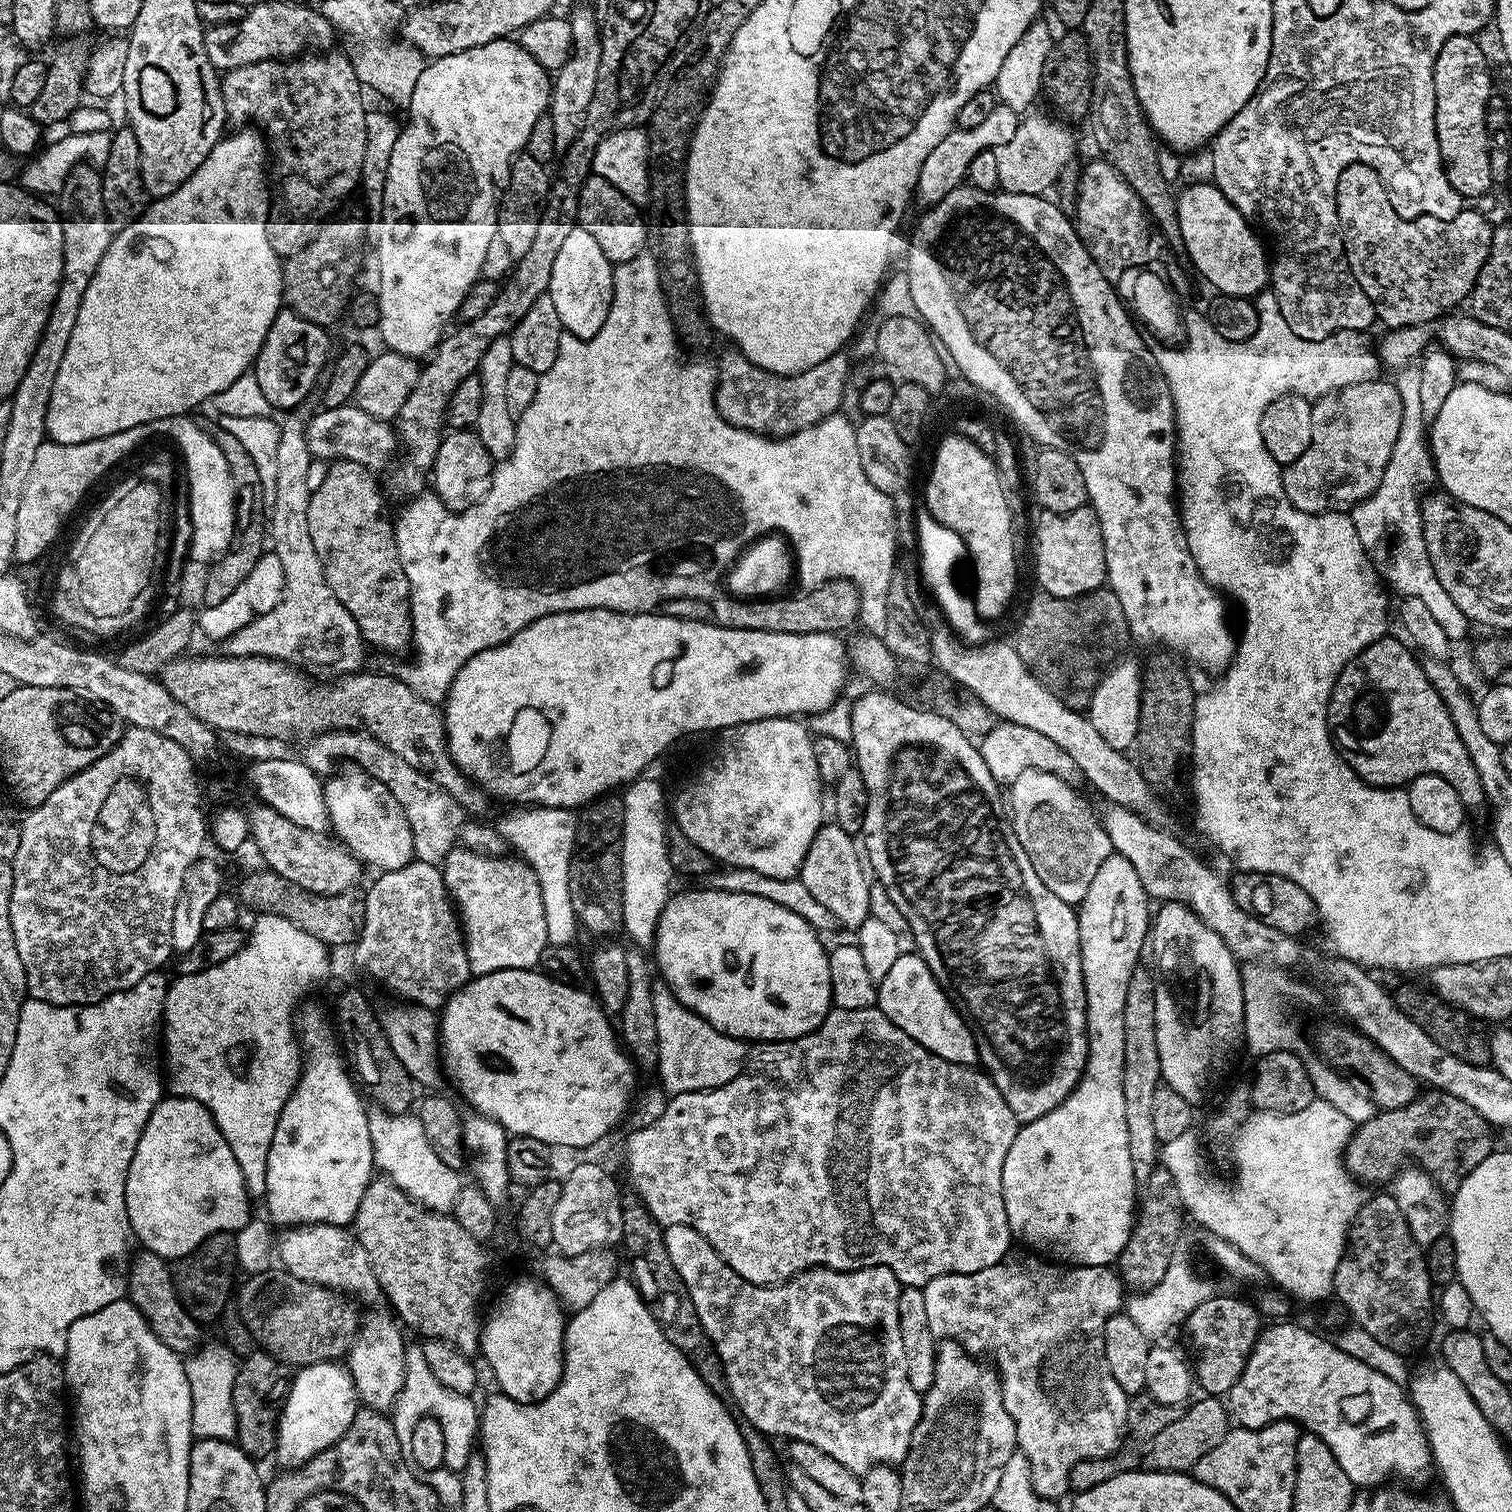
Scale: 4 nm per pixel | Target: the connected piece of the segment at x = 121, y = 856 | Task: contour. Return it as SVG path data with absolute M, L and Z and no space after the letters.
M124 776L120 780L114 780L109 784L108 796L100 801L100 812L96 812L96 828L100 828L100 840L108 844L108 848L92 848L92 852L100 852L100 864L104 864L104 856L108 856L108 864L144 864L144 860L152 860L152 856L162 853L158 848L136 848L136 836L144 832L144 840L152 844L152 840L159 840L158 830L162 828L156 820L154 808L152 808L152 794L150 784L144 784L144 780L128 780L124 784Z

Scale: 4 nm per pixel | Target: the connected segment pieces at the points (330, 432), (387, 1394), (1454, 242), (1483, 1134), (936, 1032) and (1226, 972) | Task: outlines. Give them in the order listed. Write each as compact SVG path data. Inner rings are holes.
M346 403L340 408L324 408L306 424L308 448L313 457L325 462L353 460L369 470L384 468L398 452L398 433L389 421L379 420L361 408Z
M387 1307L363 1317L360 1331L346 1353L346 1367L356 1387L359 1403L376 1412L387 1413L395 1405L404 1385L404 1354L406 1343L401 1325Z
M1351 164L1346 166L1346 170L1342 170L1336 183L1336 209L1348 268L1354 274L1358 286L1362 286L1366 298L1370 298L1376 311L1376 319L1381 325L1385 324L1385 329L1431 325L1449 311L1447 308L1455 300L1467 301L1471 297L1472 287L1480 276L1492 246L1494 224L1483 212L1465 210L1452 220L1433 216L1403 220L1394 210L1382 178L1375 168L1365 164Z
M1424 1090L1405 1108L1377 1111L1370 1122L1355 1125L1344 1148L1344 1166L1348 1173L1365 1185L1387 1185L1401 1167L1415 1162L1429 1172L1445 1193L1455 1194L1458 1186L1494 1151L1494 1129L1488 1121L1454 1094Z
M918 954L900 955L898 962L894 962L894 967L886 973L886 978L878 982L876 1004L880 1012L886 1014L894 1026L898 1026L898 1030L910 1034L914 1042L938 1054L938 1058L951 1064L972 1066L977 1063L976 1037L973 1036L972 1029L960 1011L952 1005L944 988L934 978L930 966L926 966Z
M1164 902L1157 908L1160 909L1157 912L1155 909L1154 919L1150 924L1150 948L1153 948L1160 955L1160 974L1158 972L1160 981L1156 989L1156 1018L1154 1021L1156 1041L1158 1042L1158 1058L1160 1059L1160 1074L1163 1083L1170 1085L1174 1090L1178 1090L1178 1094L1182 1094L1182 1098L1186 1098L1193 1106L1196 1106L1199 1105L1199 1100L1207 1094L1208 1087L1212 1084L1212 1079L1227 1066L1228 1059L1236 1052L1236 1047L1239 1044L1241 1047L1242 1041L1245 1039L1244 1006L1246 1001L1244 999L1242 968L1236 957L1233 956L1232 951L1226 946L1226 942L1222 942L1222 938L1218 938L1218 934L1214 934L1214 930L1210 930L1210 926L1202 923L1185 904Z

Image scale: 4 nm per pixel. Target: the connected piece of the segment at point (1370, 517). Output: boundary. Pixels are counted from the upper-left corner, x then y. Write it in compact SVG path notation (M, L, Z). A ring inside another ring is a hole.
M1418 366L1401 368L1395 373L1394 383L1402 400L1401 430L1378 488L1356 504L1350 515L1358 542L1362 542L1383 583L1389 589L1397 588L1401 597L1422 598L1422 602L1426 602L1426 610L1430 610L1430 614L1434 614L1435 620L1442 625L1442 630L1446 630L1449 641L1456 642L1467 634L1470 622L1466 614L1458 610L1454 598L1442 590L1434 574L1434 566L1430 566L1430 554L1426 554L1426 538L1422 534L1420 501L1429 487L1428 472L1430 476L1433 463L1430 440L1422 418L1422 370Z

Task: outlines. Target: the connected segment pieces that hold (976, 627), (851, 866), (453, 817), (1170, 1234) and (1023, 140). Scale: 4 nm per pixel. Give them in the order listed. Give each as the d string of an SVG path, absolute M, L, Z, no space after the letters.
M922 512L918 518L918 544L924 576L932 586L936 598L947 616L945 617L947 623L966 644L978 646L989 643L993 639L991 630L993 627L978 616L975 597L969 587L968 589L964 588L958 574L961 562L964 562L967 557L964 540L958 534L954 534L948 527L942 526L927 512Z
M824 822L817 830L814 842L810 842L810 850L798 873L798 879L806 886L806 890L810 890L810 894L814 894L814 898L822 902L822 906L826 906L829 917L834 920L836 918L850 932L857 931L862 922L871 915L871 881L863 867L865 865L855 839L834 822Z
M333 730L321 732L319 736L311 737L302 753L302 759L313 772L324 774L329 771L335 760L349 760L349 765L355 766L359 771L367 772L394 798L398 798L398 806L406 814L406 822L410 822L410 834L414 838L415 859L434 864L443 865L444 859L452 852L457 845L458 833L466 823L466 813L460 804L450 794L446 794L431 780L425 773L414 770L410 762L398 758L386 746L378 743L373 736L363 730Z
M1157 1166L1150 1178L1146 1178L1139 1193L1138 1211L1134 1217L1132 1233L1118 1261L1118 1275L1127 1287L1129 1284L1132 1290L1145 1290L1162 1282L1166 1268L1177 1251L1176 1243L1180 1240L1184 1220L1186 1221L1184 1203L1178 1194L1174 1177L1170 1175L1170 1170Z
M1028 114L1023 117L1010 142L994 149L996 155L996 176L1000 179L999 187L1005 192L1014 194L1030 194L1038 196L1047 193L1047 188L1059 178L1064 172L1064 167L1072 160L1072 155L1076 152L1076 136L1067 128L1063 119L1052 116L1032 116Z

